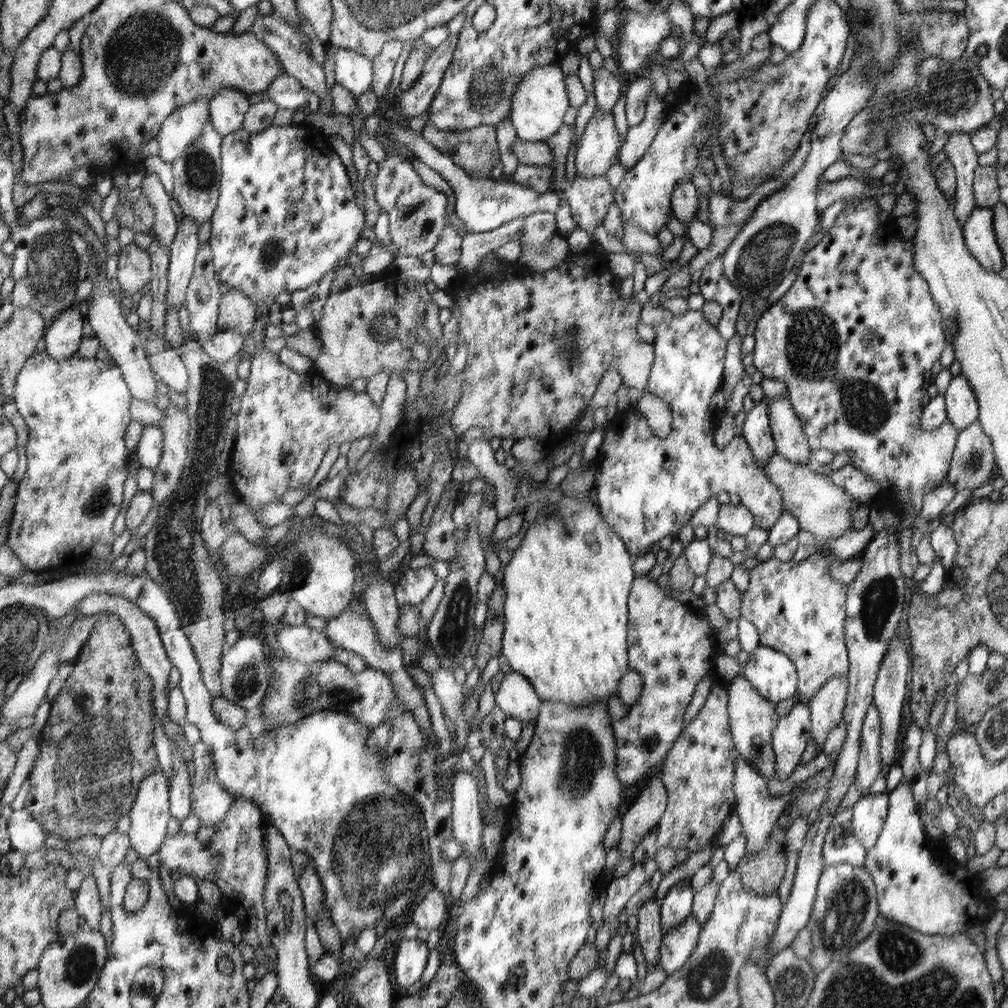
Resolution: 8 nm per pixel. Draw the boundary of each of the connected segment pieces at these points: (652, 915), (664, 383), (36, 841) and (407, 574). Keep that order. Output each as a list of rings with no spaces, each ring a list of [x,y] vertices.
[[[652,896],[647,902],[642,904],[642,908],[638,910],[638,931],[636,938],[642,953],[646,957],[647,966],[653,967],[657,964],[661,939],[663,936],[663,927],[661,924],[660,906],[657,904],[657,898]]]
[[[644,303],[642,322],[653,328],[655,339],[652,342],[655,360],[652,364],[651,376],[648,380],[646,392],[650,392],[670,406],[673,413],[672,427],[669,436],[659,437],[651,429],[647,418],[634,406],[618,411],[609,422],[605,430],[605,438],[597,455],[601,468],[601,475],[596,480],[594,494],[599,501],[600,512],[604,520],[615,530],[621,540],[628,545],[634,558],[651,550],[655,543],[659,543],[666,536],[676,536],[680,526],[684,526],[694,510],[702,507],[712,496],[717,496],[720,490],[728,494],[738,494],[740,502],[746,505],[752,513],[756,527],[770,529],[778,522],[784,512],[782,494],[768,478],[762,469],[757,467],[757,461],[751,449],[742,437],[735,438],[723,450],[714,446],[714,426],[712,416],[720,420],[724,411],[710,414],[710,400],[712,394],[722,386],[724,380],[724,354],[726,354],[726,338],[720,335],[701,310],[689,309],[685,314],[675,316],[670,310],[654,304]]]
[[[26,808],[12,813],[7,820],[7,830],[12,850],[22,854],[44,847],[48,835],[43,825]]]
[[[423,567],[418,570],[406,568],[400,575],[400,582],[396,582],[395,596],[398,597],[399,607],[406,603],[422,604],[422,600],[428,596],[436,584],[438,576],[439,573],[434,573],[432,567]]]

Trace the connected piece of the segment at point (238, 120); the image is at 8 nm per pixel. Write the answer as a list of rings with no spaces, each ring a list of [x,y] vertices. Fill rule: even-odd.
[[[234,87],[222,89],[210,99],[209,112],[211,123],[220,135],[239,131],[244,126],[244,119],[251,107],[247,93]]]

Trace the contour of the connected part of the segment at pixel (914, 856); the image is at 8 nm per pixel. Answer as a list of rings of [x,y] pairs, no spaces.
[[[905,779],[888,793],[888,800],[890,806],[884,828],[863,864],[877,889],[879,914],[930,936],[965,934],[970,928],[983,925],[986,917],[982,917],[977,909],[989,897],[981,892],[977,874],[942,858],[942,854],[936,858],[930,848],[924,848],[928,838],[920,822],[917,800]]]

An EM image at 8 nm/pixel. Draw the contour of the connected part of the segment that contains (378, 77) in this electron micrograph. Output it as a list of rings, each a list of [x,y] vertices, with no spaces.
[[[398,39],[388,41],[384,43],[384,47],[379,53],[379,56],[371,61],[374,72],[371,89],[376,96],[385,96],[392,80],[397,60],[402,54],[402,49],[402,42]]]

